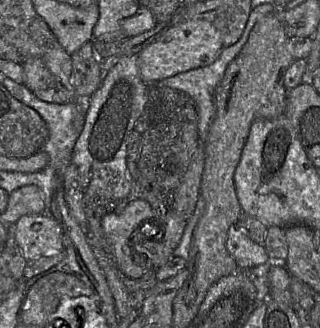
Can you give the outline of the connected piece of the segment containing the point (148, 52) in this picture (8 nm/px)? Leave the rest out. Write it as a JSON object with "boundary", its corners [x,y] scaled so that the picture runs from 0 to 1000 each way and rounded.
{"boundary":[[[634,58],[563,67],[522,85],[431,165],[438,232],[466,259],[569,220],[650,201],[684,174],[697,146],[688,104],[656,67]]]}

